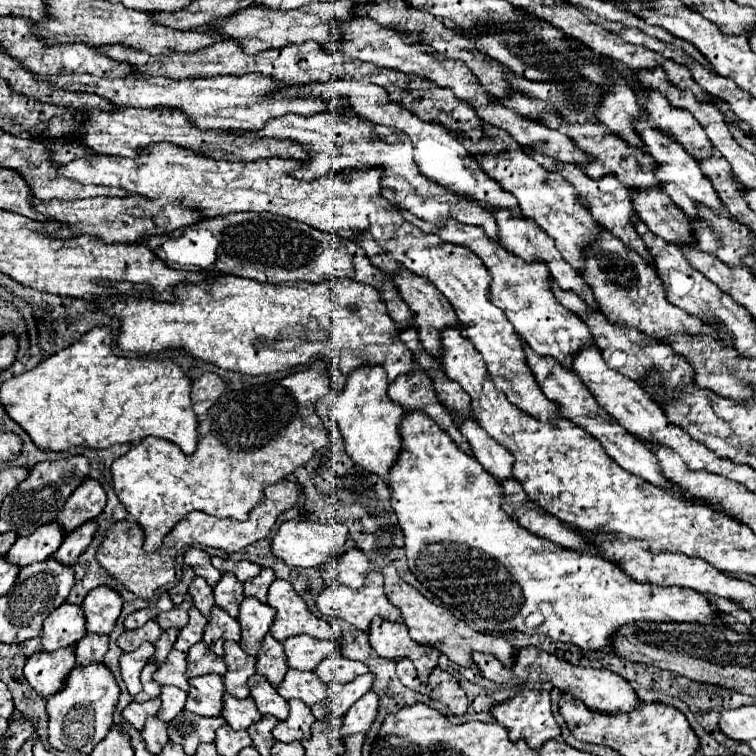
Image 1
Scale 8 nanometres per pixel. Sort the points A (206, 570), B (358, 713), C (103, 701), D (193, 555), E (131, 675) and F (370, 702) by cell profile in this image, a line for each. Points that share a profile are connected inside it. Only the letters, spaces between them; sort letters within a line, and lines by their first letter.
A D
B F
C
E

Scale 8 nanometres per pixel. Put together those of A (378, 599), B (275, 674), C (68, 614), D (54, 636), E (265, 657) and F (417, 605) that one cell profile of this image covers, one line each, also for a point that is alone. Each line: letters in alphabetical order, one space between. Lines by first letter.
A
B E
C D
F

